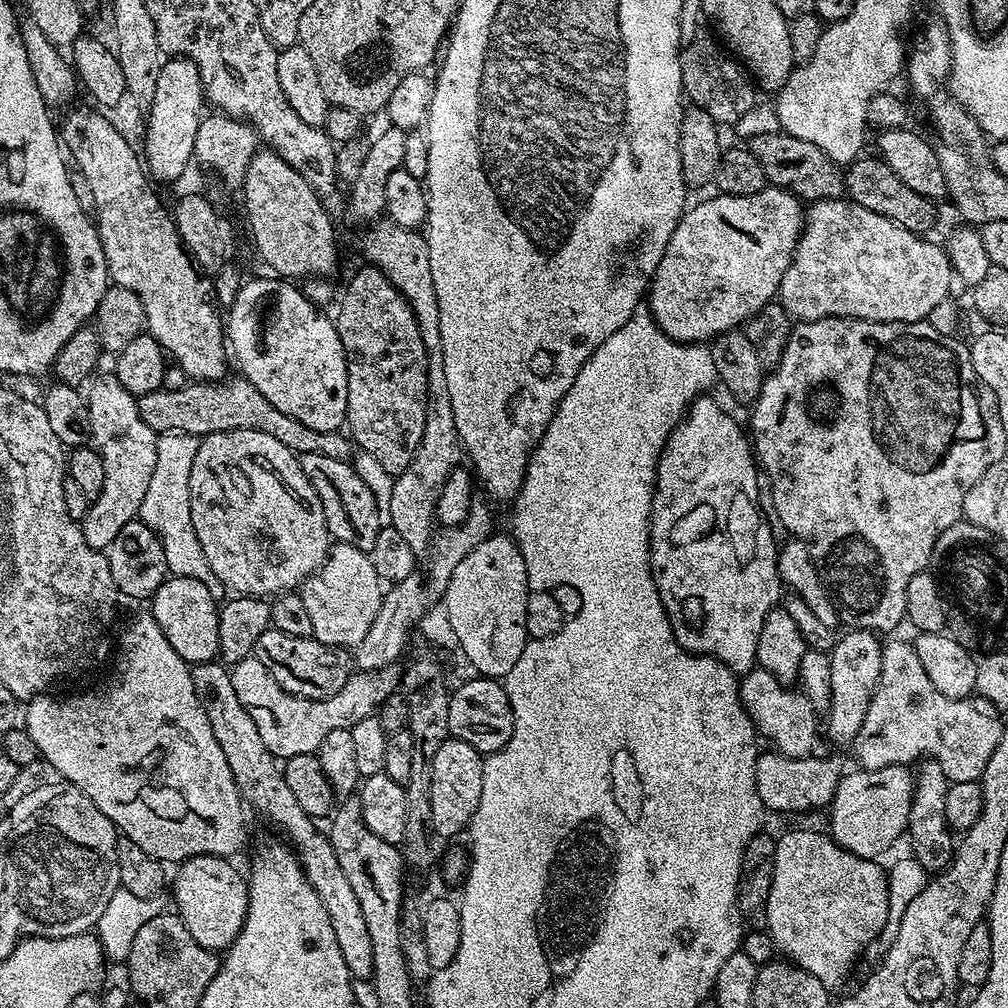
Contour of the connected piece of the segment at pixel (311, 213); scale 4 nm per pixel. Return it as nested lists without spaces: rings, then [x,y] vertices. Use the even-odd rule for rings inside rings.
[[[271,150],[257,151],[255,158],[246,170],[244,187],[244,212],[248,215],[248,228],[252,231],[252,240],[256,243],[256,252],[273,268],[280,278],[328,278],[336,268],[336,232],[332,229],[329,209],[316,196],[316,191],[287,162]]]

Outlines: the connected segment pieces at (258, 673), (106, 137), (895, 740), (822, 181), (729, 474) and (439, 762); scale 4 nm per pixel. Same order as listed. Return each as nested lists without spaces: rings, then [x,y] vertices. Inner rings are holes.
[[[247,656],[237,664],[231,665],[234,690],[238,694],[238,702],[242,702],[246,714],[254,722],[262,742],[266,742],[266,750],[270,750],[277,758],[287,758],[298,754],[314,754],[322,746],[322,738],[334,730],[352,728],[354,722],[362,722],[362,718],[373,715],[382,702],[402,684],[402,668],[399,663],[379,668],[373,672],[353,671],[346,686],[335,692],[333,696],[323,696],[320,700],[311,700],[305,696],[290,694],[258,662],[256,656]]]
[[[69,107],[65,111],[69,112],[65,114],[64,121],[59,121],[58,135],[75,171],[86,178],[86,183],[94,194],[95,226],[100,235],[102,250],[106,254],[109,281],[126,290],[134,290],[134,294],[140,296],[147,335],[156,339],[171,359],[172,356],[176,359],[177,366],[188,375],[189,381],[211,382],[225,379],[226,328],[222,323],[221,309],[214,299],[213,281],[197,268],[184,249],[176,223],[172,221],[171,211],[166,204],[164,208],[163,202],[152,189],[153,181],[142,163],[141,153],[110,126],[103,111],[95,107],[76,107]]]
[[[892,640],[882,647],[882,670],[870,710],[862,718],[862,730],[850,751],[863,771],[886,766],[912,766],[921,758],[938,762],[951,783],[979,781],[1001,738],[1001,713],[997,705],[979,694],[966,699],[946,698],[927,677],[915,647],[904,640]]]
[[[783,130],[760,132],[752,141],[747,141],[747,148],[762,162],[765,181],[771,187],[785,188],[802,202],[817,200],[839,200],[845,195],[844,174],[841,165],[835,164],[814,142],[802,142],[802,138],[789,136]]]
[[[705,394],[696,397],[684,413],[683,420],[673,428],[660,455],[660,461],[656,463],[656,489],[652,491],[652,519],[650,521],[650,559],[652,562],[652,577],[656,583],[656,589],[660,595],[662,606],[670,618],[670,626],[674,630],[674,638],[678,646],[682,646],[687,652],[695,656],[712,656],[720,660],[727,668],[731,668],[737,674],[745,674],[757,667],[756,651],[758,650],[758,638],[762,632],[762,626],[766,616],[775,609],[782,600],[782,581],[776,565],[778,542],[771,536],[771,526],[763,514],[758,502],[761,485],[756,478],[758,476],[758,461],[754,455],[754,449],[749,437],[740,429],[740,424],[724,412],[724,408],[716,400],[711,400],[711,395]]]
[[[449,738],[438,746],[438,754],[434,754],[434,778],[430,781],[430,825],[437,837],[456,836],[465,831],[471,824],[478,810],[478,798],[482,798],[482,770],[484,762],[482,754],[470,746],[470,742]]]

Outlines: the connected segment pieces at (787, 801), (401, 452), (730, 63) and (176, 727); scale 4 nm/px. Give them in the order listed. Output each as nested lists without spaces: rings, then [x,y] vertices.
[[[775,750],[761,751],[754,766],[754,786],[765,809],[772,812],[806,812],[810,808],[827,809],[842,775],[840,760],[832,756],[823,760],[819,754],[786,757]]]
[[[363,267],[349,278],[344,293],[339,293],[334,311],[348,371],[346,428],[355,447],[372,455],[395,478],[410,466],[410,458],[422,442],[428,401],[428,351],[405,296],[377,268]]]
[[[700,34],[689,44],[683,45],[680,69],[684,95],[693,105],[706,110],[718,125],[736,124],[755,106],[758,92],[747,71],[711,35],[709,36]]]
[[[151,611],[140,612],[128,624],[128,629],[124,632],[124,637],[120,640],[120,657],[116,660],[116,673],[112,676],[109,684],[100,684],[97,688],[88,688],[85,692],[76,692],[73,696],[52,696],[53,694],[41,694],[33,696],[27,701],[22,712],[22,728],[33,740],[37,753],[49,764],[58,770],[110,822],[114,825],[117,833],[130,842],[142,846],[146,854],[150,854],[154,859],[161,862],[176,860],[183,862],[192,856],[222,856],[225,858],[235,857],[235,852],[240,852],[244,848],[244,812],[246,805],[240,799],[240,791],[234,782],[234,774],[230,774],[230,762],[226,762],[226,754],[222,754],[222,746],[218,746],[218,738],[214,738],[214,730],[210,730],[210,718],[206,718],[206,710],[202,710],[202,702],[198,702],[198,694],[194,694],[194,682],[192,681],[192,668],[182,658],[178,658],[174,646],[166,642],[166,634],[162,634],[162,626],[152,616]]]

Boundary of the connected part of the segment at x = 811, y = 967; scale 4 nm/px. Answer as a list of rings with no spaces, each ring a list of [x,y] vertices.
[[[788,832],[777,839],[774,874],[764,918],[766,931],[775,942],[777,953],[797,968],[814,974],[822,986],[836,990],[851,974],[856,959],[867,953],[870,942],[874,942],[882,926],[886,926],[888,878],[885,869],[880,869],[876,860],[850,854],[850,850],[834,843],[831,835],[821,832]]]

